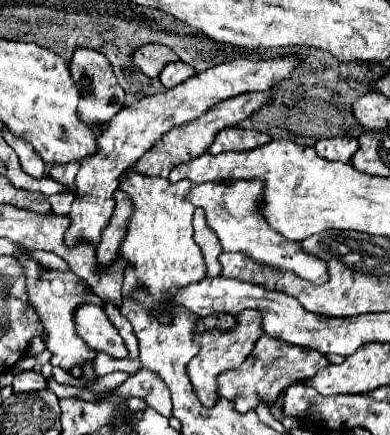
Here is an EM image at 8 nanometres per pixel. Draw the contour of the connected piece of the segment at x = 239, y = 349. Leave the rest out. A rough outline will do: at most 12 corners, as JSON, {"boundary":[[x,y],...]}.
{"boundary":[[257,313],[229,333],[203,331],[187,363],[197,399],[215,405],[217,377],[237,369],[261,335]]}

